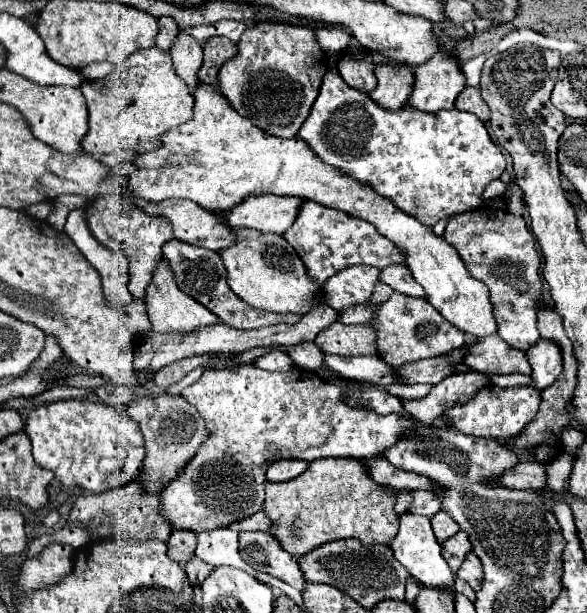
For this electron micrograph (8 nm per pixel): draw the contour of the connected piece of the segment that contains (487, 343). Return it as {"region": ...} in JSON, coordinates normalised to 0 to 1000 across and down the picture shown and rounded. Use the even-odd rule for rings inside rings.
{"region":[[[850,545],[816,555],[792,581],[792,594],[819,610],[905,610],[894,574],[871,568]]]}

